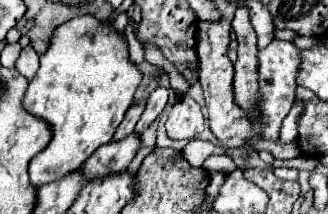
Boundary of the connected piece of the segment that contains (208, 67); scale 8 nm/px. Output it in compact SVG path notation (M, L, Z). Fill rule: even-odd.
M199 22L197 28L197 54L201 62L201 72L199 72L199 82L203 84L205 92L205 106L209 112L209 126L211 132L217 136L221 144L245 144L251 142L257 152L266 150L273 154L276 159L289 160L300 155L297 142L282 143L280 140L263 140L259 135L253 135L251 124L237 110L237 104L233 102L233 64L227 58L227 48L229 48L229 32L231 32L231 22Z

